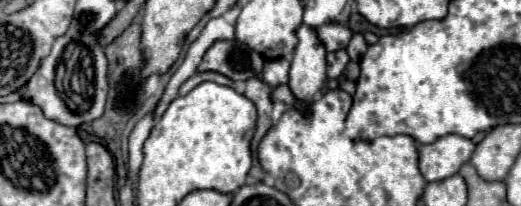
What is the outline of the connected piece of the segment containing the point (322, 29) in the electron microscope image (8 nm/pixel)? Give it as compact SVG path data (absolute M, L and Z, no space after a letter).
M336 22L318 26L318 28L316 28L316 34L320 36L320 42L324 44L324 48L326 48L328 52L346 48L348 40L352 38L352 30L346 28L346 26L342 26L342 24L336 24Z

